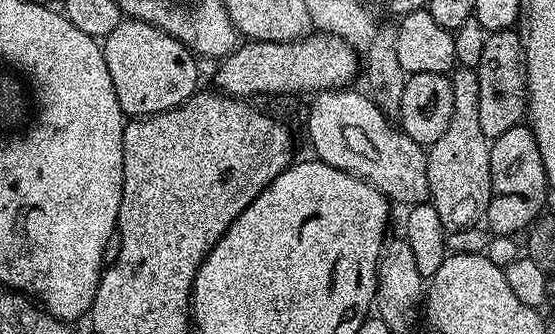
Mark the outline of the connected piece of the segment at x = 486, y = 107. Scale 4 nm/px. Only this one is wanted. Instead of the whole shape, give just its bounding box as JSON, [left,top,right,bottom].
[477,31,528,141]

